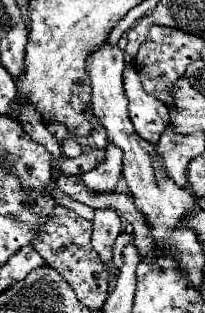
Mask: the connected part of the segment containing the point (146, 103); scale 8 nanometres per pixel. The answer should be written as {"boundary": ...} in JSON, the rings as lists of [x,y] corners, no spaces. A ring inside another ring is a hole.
{"boundary":[[[126,67],[124,71],[124,91],[130,101],[128,111],[136,133],[152,145],[158,145],[160,135],[170,125],[168,107],[142,89],[140,77],[134,67]]]}

